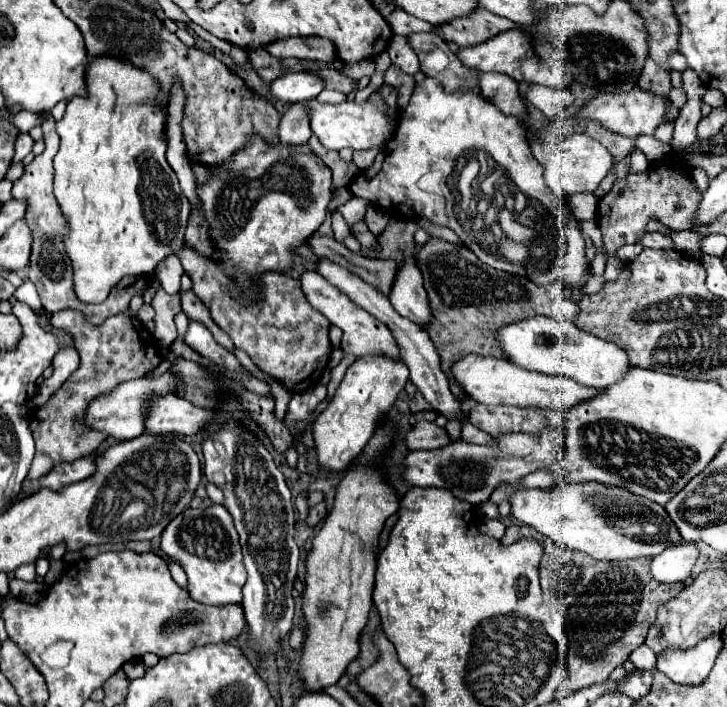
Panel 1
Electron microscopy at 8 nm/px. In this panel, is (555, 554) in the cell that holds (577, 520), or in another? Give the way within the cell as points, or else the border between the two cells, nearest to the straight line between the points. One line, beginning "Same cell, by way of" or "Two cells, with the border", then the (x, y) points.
Two cells, with the border (518, 524), (528, 525), (536, 529), (541, 535), (552, 539), (556, 544), (575, 551), (585, 552), (593, 557), (593, 559), (616, 561)

